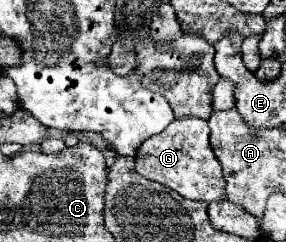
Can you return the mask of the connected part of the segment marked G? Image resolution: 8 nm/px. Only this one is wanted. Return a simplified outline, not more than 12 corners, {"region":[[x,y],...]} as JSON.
{"region":[[199,118],[137,150],[135,170],[189,200],[225,198]]}

